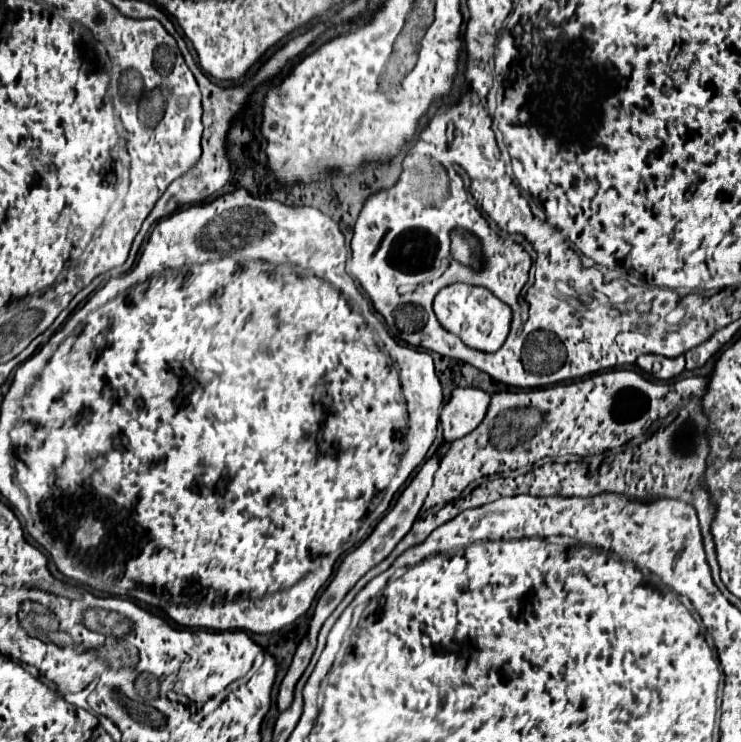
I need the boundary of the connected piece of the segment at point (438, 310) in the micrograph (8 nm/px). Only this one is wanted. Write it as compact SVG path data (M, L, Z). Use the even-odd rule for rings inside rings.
M467 283L447 285L435 295L433 311L439 319L439 323L447 331L459 335L469 347L479 349L479 351L487 351L487 353L497 351L505 343L505 339L511 331L511 317L513 317L511 307L505 305L493 293L489 293L489 289L485 289L485 287L467 285Z

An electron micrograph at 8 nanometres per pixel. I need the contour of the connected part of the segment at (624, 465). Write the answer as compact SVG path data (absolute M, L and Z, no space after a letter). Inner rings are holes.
M615 369L591 375L589 379L545 389L491 393L485 419L469 435L455 439L449 453L445 453L441 459L433 487L411 531L399 541L387 559L383 559L355 583L355 587L325 621L319 633L321 649L333 623L353 601L353 597L375 575L389 569L403 551L423 543L433 529L457 517L465 509L483 507L501 497L515 497L521 493L533 497L595 497L599 493L619 493L635 501L655 501L667 497L689 503L697 509L707 561L717 583L719 567L711 535L715 501L705 485L701 485L701 469L707 469L709 457L709 417L701 407L707 387L709 377L653 383L643 379L643 375L633 369ZM667 415L671 415L671 421L647 435L645 441L645 431ZM601 463L609 465L605 475L599 473Z

